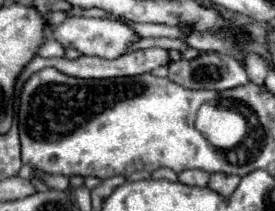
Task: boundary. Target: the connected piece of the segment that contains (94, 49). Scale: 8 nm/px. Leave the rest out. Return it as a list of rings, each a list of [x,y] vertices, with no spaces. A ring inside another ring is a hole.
[[[70,16],[66,18],[60,26],[52,30],[52,36],[62,44],[80,50],[86,56],[98,56],[98,58],[120,58],[128,52],[130,44],[134,44],[140,36],[134,32],[132,26],[120,20],[110,20],[110,18],[84,18],[84,16]]]

